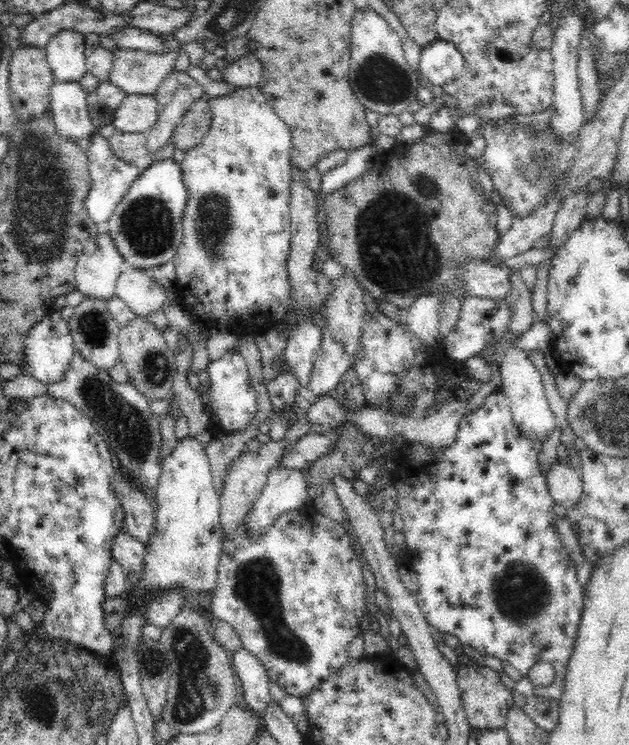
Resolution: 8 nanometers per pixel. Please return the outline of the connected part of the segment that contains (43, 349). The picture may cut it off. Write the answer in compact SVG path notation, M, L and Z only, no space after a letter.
M58 309L52 310L49 315L42 318L28 332L25 341L24 363L21 368L25 368L25 365L30 366L30 370L32 370L32 374L36 377L36 380L41 381L44 385L50 386L56 384L56 382L60 382L66 376L66 370L70 368L69 366L72 364L72 360L76 354L72 338L69 325L60 317Z

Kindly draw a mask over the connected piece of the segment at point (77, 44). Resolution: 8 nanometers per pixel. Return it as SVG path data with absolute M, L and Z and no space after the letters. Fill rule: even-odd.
M60 30L45 46L55 80L78 82L87 72L85 43L89 38L75 30Z

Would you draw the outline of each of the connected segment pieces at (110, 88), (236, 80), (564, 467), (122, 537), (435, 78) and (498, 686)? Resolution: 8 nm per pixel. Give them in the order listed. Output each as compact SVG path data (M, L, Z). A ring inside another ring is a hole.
M110 81L101 82L93 92L87 93L88 111L96 131L112 122L116 108L120 107L126 95L124 90Z
M250 51L222 70L223 80L235 88L258 87L262 76L260 59Z
M554 463L547 475L547 487L551 498L564 508L572 508L582 496L581 473L571 464Z
M123 528L114 536L112 558L122 566L126 573L131 572L140 578L142 568L144 568L144 558L146 558L146 545L136 540Z
M438 39L421 50L419 65L421 73L434 86L454 82L463 71L464 59L456 45Z
M467 660L456 672L460 699L466 709L466 719L474 729L505 728L508 711L514 706L511 691L500 682L499 673L488 666Z

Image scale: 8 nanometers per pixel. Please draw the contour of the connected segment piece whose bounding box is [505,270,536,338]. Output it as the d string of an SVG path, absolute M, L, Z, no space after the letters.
M520 270L511 271L509 278L511 278L511 289L505 299L512 311L512 321L509 323L507 332L522 338L522 335L536 322L533 318L531 293L520 275Z

